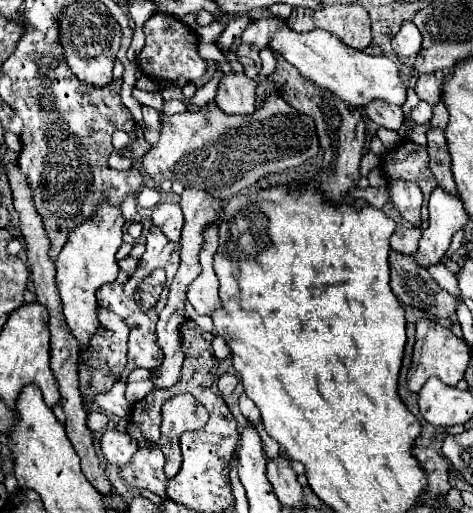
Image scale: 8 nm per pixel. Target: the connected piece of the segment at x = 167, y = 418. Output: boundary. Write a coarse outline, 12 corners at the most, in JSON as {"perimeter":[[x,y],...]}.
{"perimeter":[[178,394],[162,406],[156,446],[166,476],[182,466],[180,434],[203,428],[208,412],[194,396]]}

